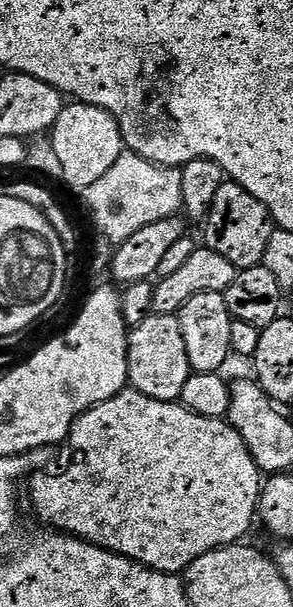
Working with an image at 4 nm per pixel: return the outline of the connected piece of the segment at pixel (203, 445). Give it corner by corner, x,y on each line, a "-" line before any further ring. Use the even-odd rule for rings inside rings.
126,390
99,406
88,408
84,414
78,416
72,430
69,431
67,444
68,447
73,447
73,461
58,476
45,477
37,474
28,481
28,484
30,483
29,500
33,503
34,514
39,519
46,520
53,527
50,529
58,533
76,536
79,540
86,540
88,544
94,544
100,548
106,548
108,552
125,556
136,564
146,564
148,568
154,568
156,572
181,574
191,566
191,562
195,562
195,558
203,558
203,554
211,550
244,541
253,520
255,524
255,517
258,515
261,503
263,473
258,468
255,458
251,458
243,438
230,426
228,419
203,418
184,408
180,402
168,404
147,398
138,392

